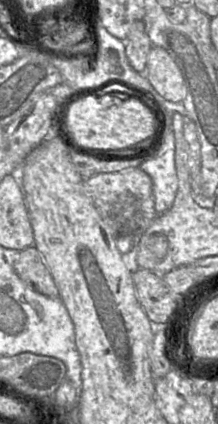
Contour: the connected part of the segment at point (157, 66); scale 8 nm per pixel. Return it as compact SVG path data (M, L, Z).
M153 46L145 70L140 73L165 100L182 102L186 87L182 73L171 56L161 47Z

